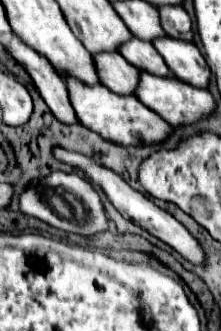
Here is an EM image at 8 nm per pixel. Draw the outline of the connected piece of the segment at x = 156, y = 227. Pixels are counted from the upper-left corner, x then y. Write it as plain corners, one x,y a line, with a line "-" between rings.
54,147
52,151
54,151
54,155
56,155
58,159
62,159
64,163
68,163
68,165
72,165
72,167
82,169
94,183
98,183
98,185
104,189
104,193
108,195
108,199
114,203
114,207
122,213
124,219
132,221
134,225
142,227
142,229
148,231
150,235
154,235
154,237
158,237
160,241
168,243
172,249
176,249
176,251
178,251
182,257
186,257
188,261
192,261
192,263
196,263
196,265
202,265
202,263
204,263
202,247
200,247
198,241
188,233
188,229
186,229
182,223
178,223
170,213
166,213
166,211
160,209
158,205
154,205
154,203
152,203
148,197
144,197
140,191
132,189
120,175
116,175
114,171
110,171
110,169
106,169
106,167
100,167
98,163
94,163
92,159
86,159
86,157
80,155
80,153
64,151
62,147

